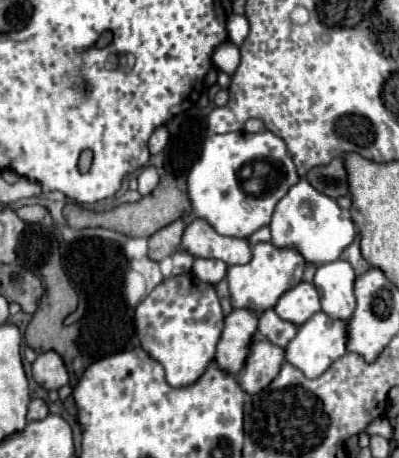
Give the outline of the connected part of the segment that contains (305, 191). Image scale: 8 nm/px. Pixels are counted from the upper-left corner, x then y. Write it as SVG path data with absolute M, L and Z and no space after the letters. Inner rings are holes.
M300 178L300 182L292 186L290 192L276 204L270 230L272 230L272 244L276 248L292 248L304 258L306 264L314 266L338 260L342 250L350 246L356 236L354 222L340 210L336 200L316 192L306 178Z

